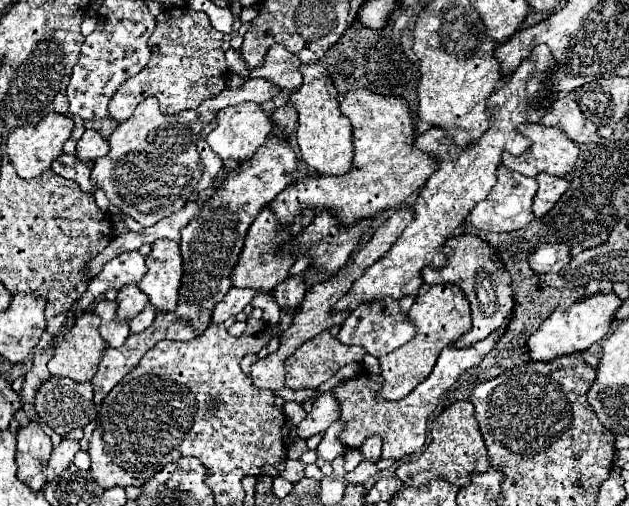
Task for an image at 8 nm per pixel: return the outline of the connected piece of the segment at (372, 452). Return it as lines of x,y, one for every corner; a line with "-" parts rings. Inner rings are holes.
370,436
370,438
362,444
360,452
364,454
364,460
376,462
376,460
380,458
380,448
382,448
382,440
380,440
378,436

